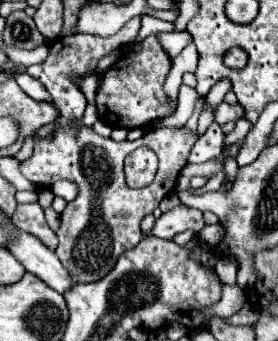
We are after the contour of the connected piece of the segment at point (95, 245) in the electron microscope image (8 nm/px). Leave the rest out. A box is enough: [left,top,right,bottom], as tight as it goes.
[20,16,194,283]

